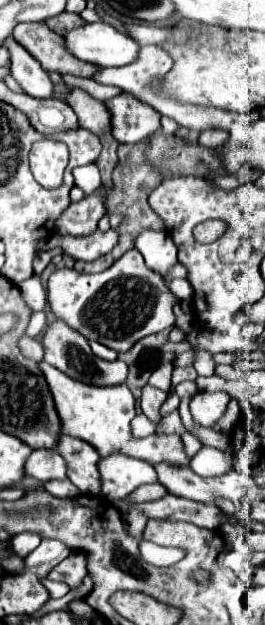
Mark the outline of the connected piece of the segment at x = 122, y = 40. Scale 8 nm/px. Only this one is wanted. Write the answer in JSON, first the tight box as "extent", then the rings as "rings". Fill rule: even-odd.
{"extent":[64,23,142,67],"rings":[[[88,23],[64,37],[66,47],[82,61],[98,67],[122,67],[138,59],[142,45],[108,23]]]}

